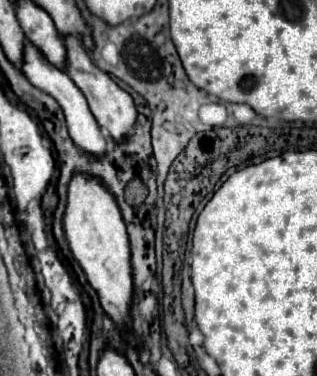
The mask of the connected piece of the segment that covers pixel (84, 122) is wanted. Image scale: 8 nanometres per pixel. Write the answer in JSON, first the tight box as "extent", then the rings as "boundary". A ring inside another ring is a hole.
{"extent":[20,39,108,155],"boundary":[[[28,39],[24,41],[22,65],[20,65],[20,67],[22,67],[20,71],[28,77],[28,81],[30,81],[34,87],[38,87],[38,89],[50,93],[50,95],[62,105],[64,115],[66,115],[66,123],[68,123],[68,131],[70,131],[70,135],[72,135],[72,141],[74,141],[78,147],[82,147],[84,151],[90,151],[90,153],[94,153],[94,155],[102,155],[104,151],[108,151],[108,139],[104,137],[104,133],[100,131],[100,127],[98,127],[94,115],[90,113],[90,107],[88,107],[88,103],[86,103],[82,91],[72,83],[72,79],[68,77],[66,71],[62,71],[62,69],[58,69],[56,65],[52,65],[52,63],[46,59],[46,55],[44,55],[34,43],[30,43]]]}

